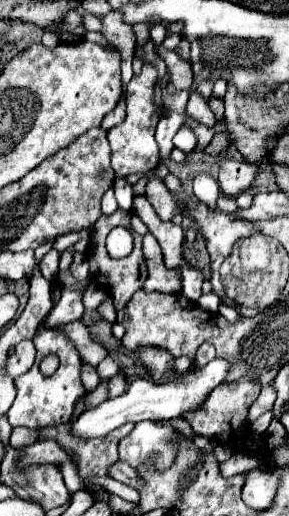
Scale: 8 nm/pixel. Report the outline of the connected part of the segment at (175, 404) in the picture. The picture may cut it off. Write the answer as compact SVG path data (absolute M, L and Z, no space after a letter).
M216 359L212 363L208 363L206 367L202 367L200 371L190 371L188 375L184 375L184 379L180 381L172 381L172 383L154 383L150 379L136 379L128 389L126 393L122 393L120 397L116 399L106 399L104 403L100 403L98 407L94 409L88 409L84 411L78 421L74 423L74 433L78 437L84 437L84 439L90 439L90 437L104 437L108 435L110 431L114 431L116 427L132 421L132 423L138 423L138 421L168 421L168 419L176 419L188 411L194 411L200 403L204 403L206 395L212 393L212 389L216 385L222 383L222 379L228 375L228 369L230 369L230 363L226 359Z

